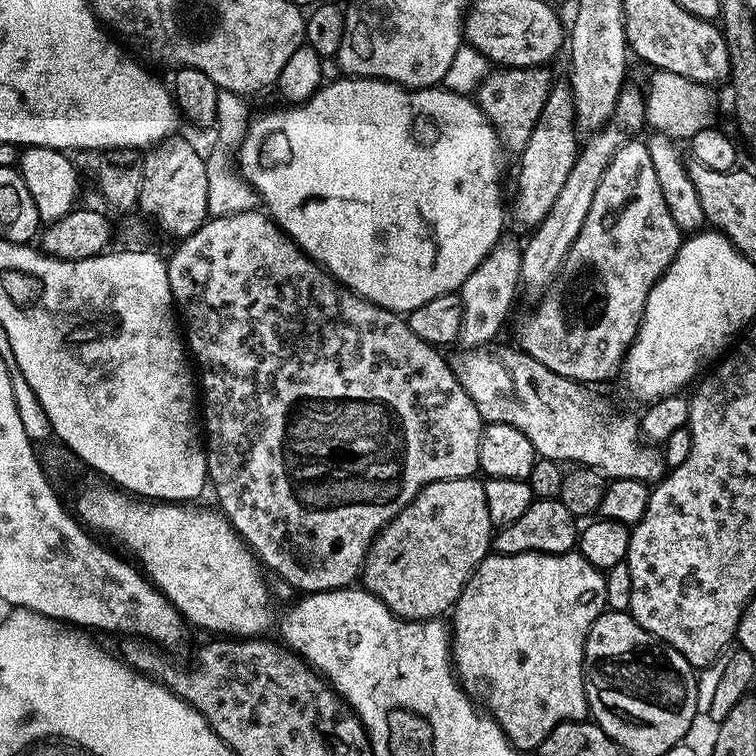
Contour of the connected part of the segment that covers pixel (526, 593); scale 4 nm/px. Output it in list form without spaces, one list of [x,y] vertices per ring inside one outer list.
[[[579,551],[571,552],[523,552],[501,556],[489,554],[476,568],[476,573],[468,579],[460,597],[456,599],[456,607],[450,616],[450,631],[452,634],[452,663],[460,681],[460,687],[472,697],[483,711],[493,716],[500,729],[505,732],[512,745],[525,750],[539,749],[540,744],[564,720],[582,720],[589,715],[588,699],[584,693],[584,643],[593,622],[605,611],[606,598],[605,573],[596,568]]]

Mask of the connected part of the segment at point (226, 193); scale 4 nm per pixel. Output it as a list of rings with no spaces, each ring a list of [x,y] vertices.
[[[219,88],[216,100],[216,120],[214,131],[218,134],[221,146],[216,147],[205,157],[207,176],[207,210],[210,218],[229,217],[230,214],[255,211],[259,207],[259,196],[249,186],[248,182],[236,171],[233,159],[230,160],[229,148],[239,147],[248,131],[250,115],[248,116],[247,101],[236,92]]]

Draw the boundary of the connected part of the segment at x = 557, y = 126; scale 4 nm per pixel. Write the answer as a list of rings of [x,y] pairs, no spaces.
[[[553,83],[548,91],[546,106],[542,106],[542,114],[530,130],[530,138],[526,146],[518,153],[520,169],[516,172],[516,197],[510,200],[510,216],[517,220],[527,230],[535,230],[550,214],[550,206],[558,199],[558,193],[570,174],[578,155],[576,144],[578,129],[576,126],[576,111],[572,97],[571,83]]]

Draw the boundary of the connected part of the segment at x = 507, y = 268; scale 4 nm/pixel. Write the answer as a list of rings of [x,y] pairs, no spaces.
[[[507,242],[495,244],[490,250],[490,254],[486,254],[483,264],[478,266],[478,270],[474,270],[474,274],[470,274],[470,278],[466,278],[466,282],[460,288],[458,293],[461,304],[461,330],[459,335],[459,343],[464,348],[482,348],[491,345],[492,339],[500,332],[500,327],[508,320],[508,315],[512,312],[512,303],[516,300],[515,288],[521,287],[520,282],[520,254],[521,249],[516,248]]]

